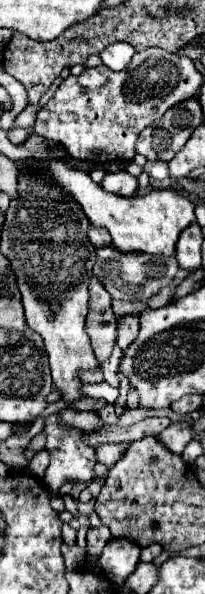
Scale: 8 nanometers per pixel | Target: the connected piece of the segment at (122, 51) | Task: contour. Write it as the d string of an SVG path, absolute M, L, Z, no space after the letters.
M116 42L116 44L108 46L100 54L102 64L108 66L110 70L122 70L122 68L126 68L130 64L132 56L134 56L134 48L130 44L126 44L126 42Z

